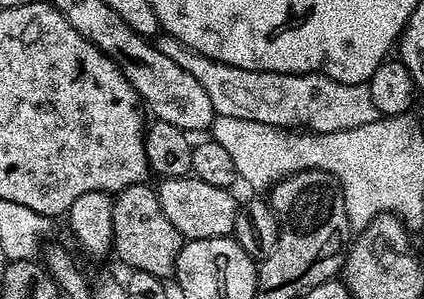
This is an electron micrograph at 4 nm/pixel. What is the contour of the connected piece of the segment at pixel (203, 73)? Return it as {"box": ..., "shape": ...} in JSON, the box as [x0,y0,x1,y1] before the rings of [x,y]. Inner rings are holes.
{"box":[154,33,380,135],"shape":[[[166,33],[160,34],[154,40],[154,45],[157,49],[161,49],[161,53],[165,53],[165,57],[177,61],[177,65],[181,65],[181,69],[185,69],[185,73],[193,73],[193,77],[197,77],[197,81],[201,81],[201,89],[205,89],[205,93],[209,93],[209,101],[213,101],[213,109],[216,115],[241,117],[241,121],[261,121],[261,125],[314,131],[317,135],[337,133],[341,129],[357,129],[357,125],[365,125],[380,118],[379,110],[373,105],[373,97],[369,93],[367,83],[342,83],[318,73],[313,75],[286,75],[272,71],[237,69],[233,65],[218,63],[193,49],[189,49],[181,41],[177,41]]]}

